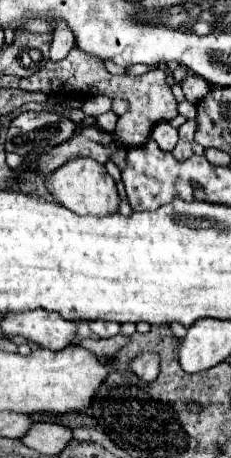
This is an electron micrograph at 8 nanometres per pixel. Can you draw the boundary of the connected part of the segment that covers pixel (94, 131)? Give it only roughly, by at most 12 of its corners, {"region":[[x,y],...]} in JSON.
{"region":[[85,127],[81,133],[97,143],[113,141],[111,133],[97,129]]}

